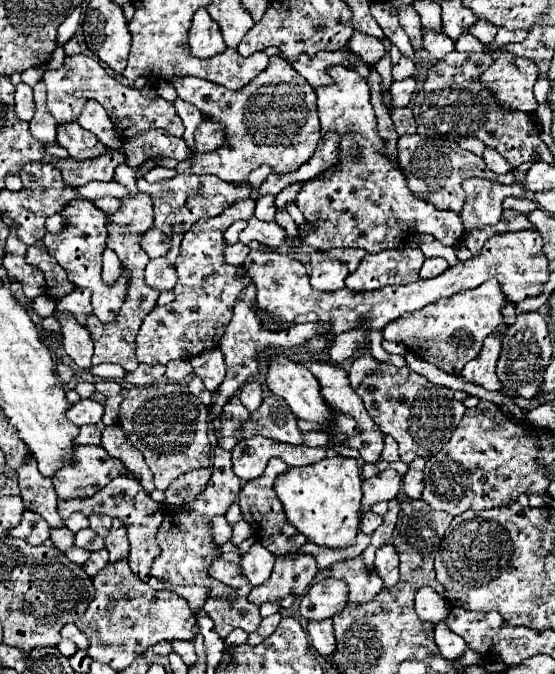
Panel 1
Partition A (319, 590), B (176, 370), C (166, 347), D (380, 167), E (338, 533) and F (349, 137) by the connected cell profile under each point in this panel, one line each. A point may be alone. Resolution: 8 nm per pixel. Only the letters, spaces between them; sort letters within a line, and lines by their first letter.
A
B
C
D F
E

